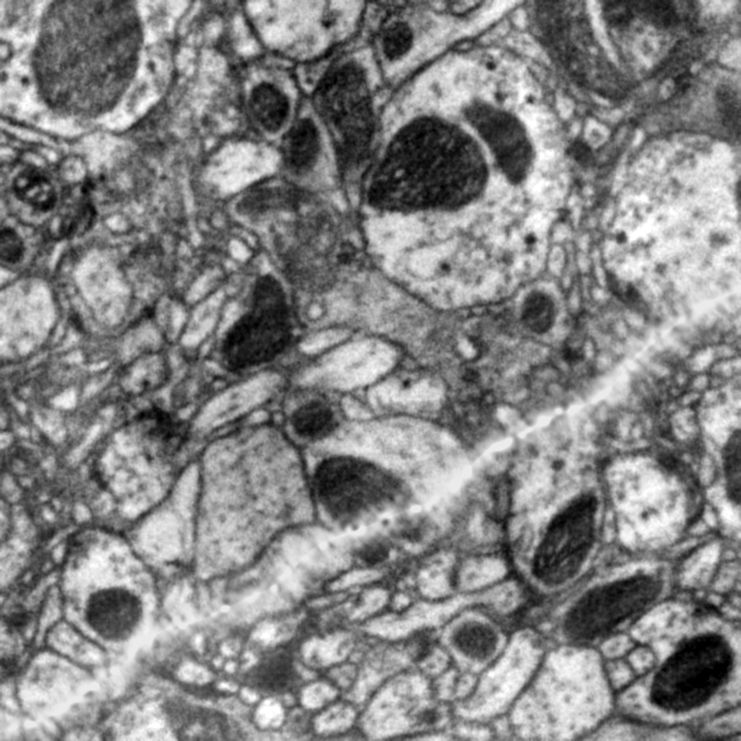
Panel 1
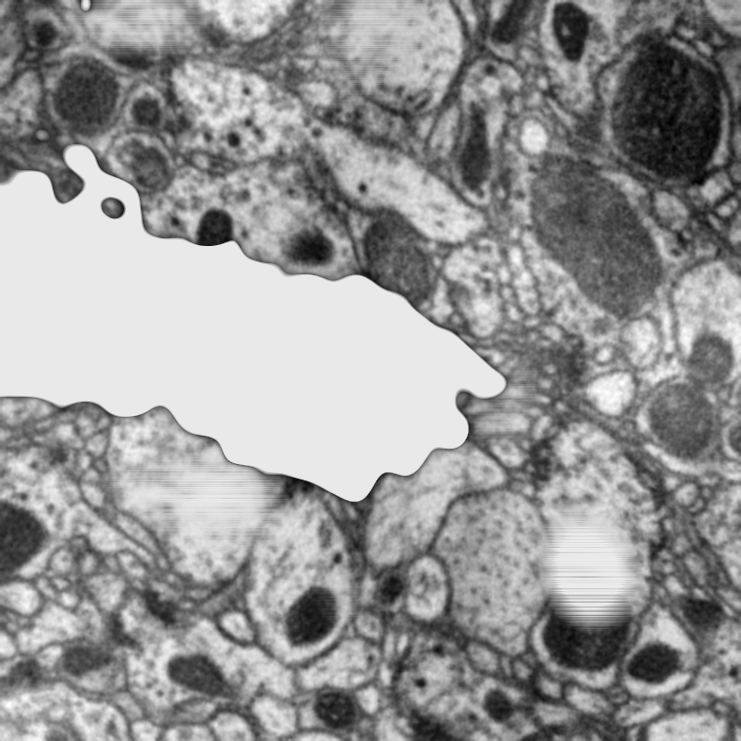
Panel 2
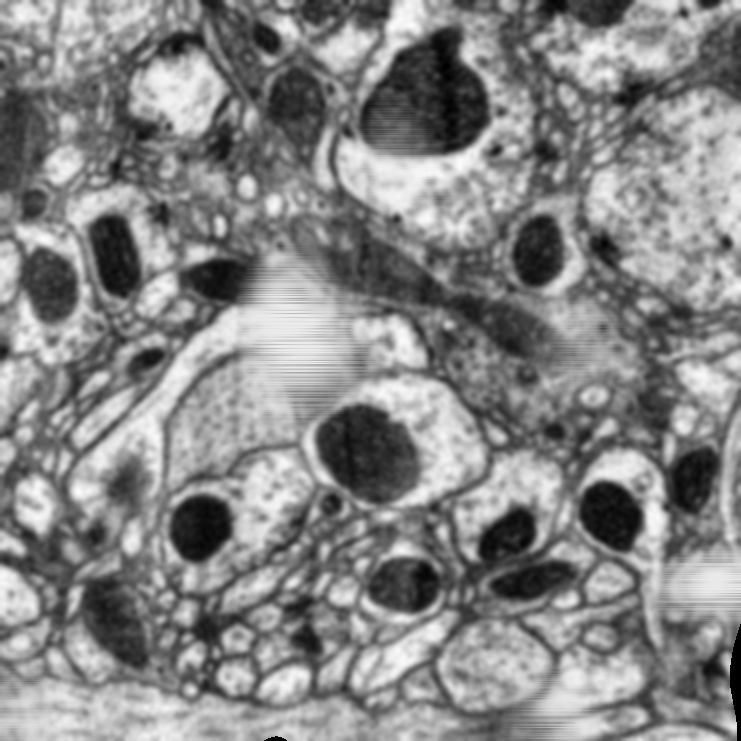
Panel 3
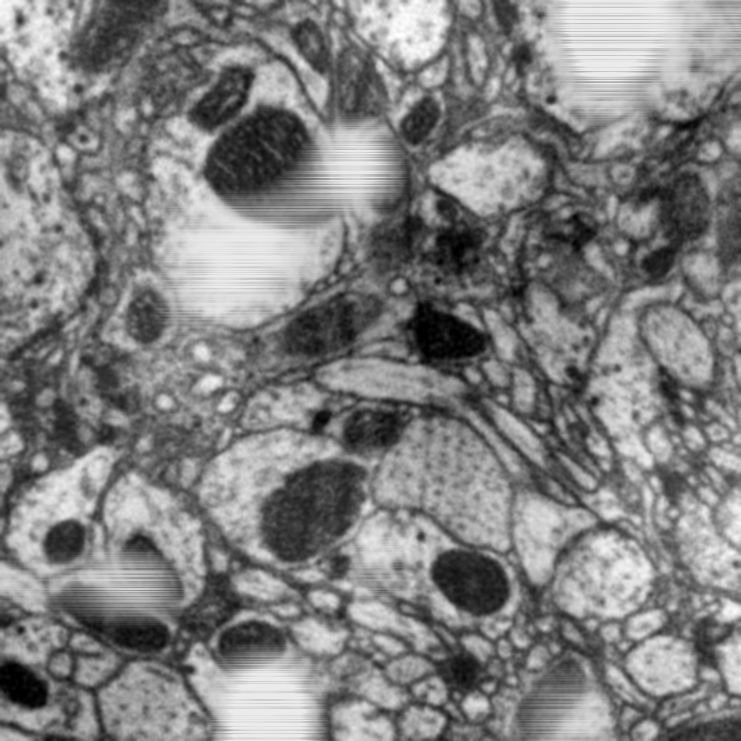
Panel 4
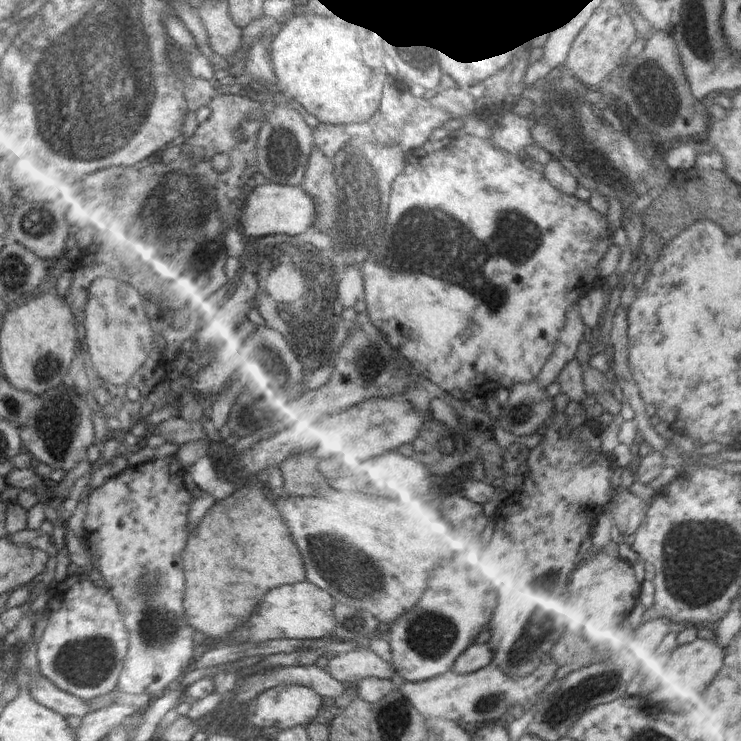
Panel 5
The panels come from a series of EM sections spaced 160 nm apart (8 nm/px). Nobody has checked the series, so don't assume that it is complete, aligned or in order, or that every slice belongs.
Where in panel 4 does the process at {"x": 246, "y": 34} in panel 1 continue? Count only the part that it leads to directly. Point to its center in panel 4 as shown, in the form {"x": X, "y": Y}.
{"x": 435, "y": 75}

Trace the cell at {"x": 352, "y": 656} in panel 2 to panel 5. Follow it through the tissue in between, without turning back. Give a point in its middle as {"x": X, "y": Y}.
{"x": 361, "y": 663}

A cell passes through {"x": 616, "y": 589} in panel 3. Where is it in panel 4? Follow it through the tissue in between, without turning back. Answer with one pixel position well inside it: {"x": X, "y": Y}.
{"x": 9, "y": 580}

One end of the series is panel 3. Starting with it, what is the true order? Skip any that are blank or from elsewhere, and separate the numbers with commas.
3, 4, 1, 5, 2

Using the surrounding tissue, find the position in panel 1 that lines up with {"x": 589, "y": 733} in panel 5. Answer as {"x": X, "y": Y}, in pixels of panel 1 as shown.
{"x": 635, "y": 630}

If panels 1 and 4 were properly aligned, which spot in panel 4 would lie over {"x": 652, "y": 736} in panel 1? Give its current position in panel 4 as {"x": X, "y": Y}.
{"x": 55, "y": 738}

